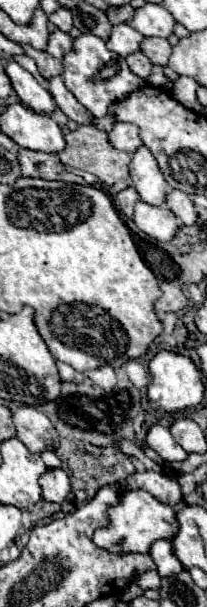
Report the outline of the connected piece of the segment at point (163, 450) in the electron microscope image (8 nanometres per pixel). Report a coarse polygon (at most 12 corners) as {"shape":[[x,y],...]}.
{"shape":[[162,425],[150,427],[146,435],[164,461],[186,461],[184,451],[170,431]]}

